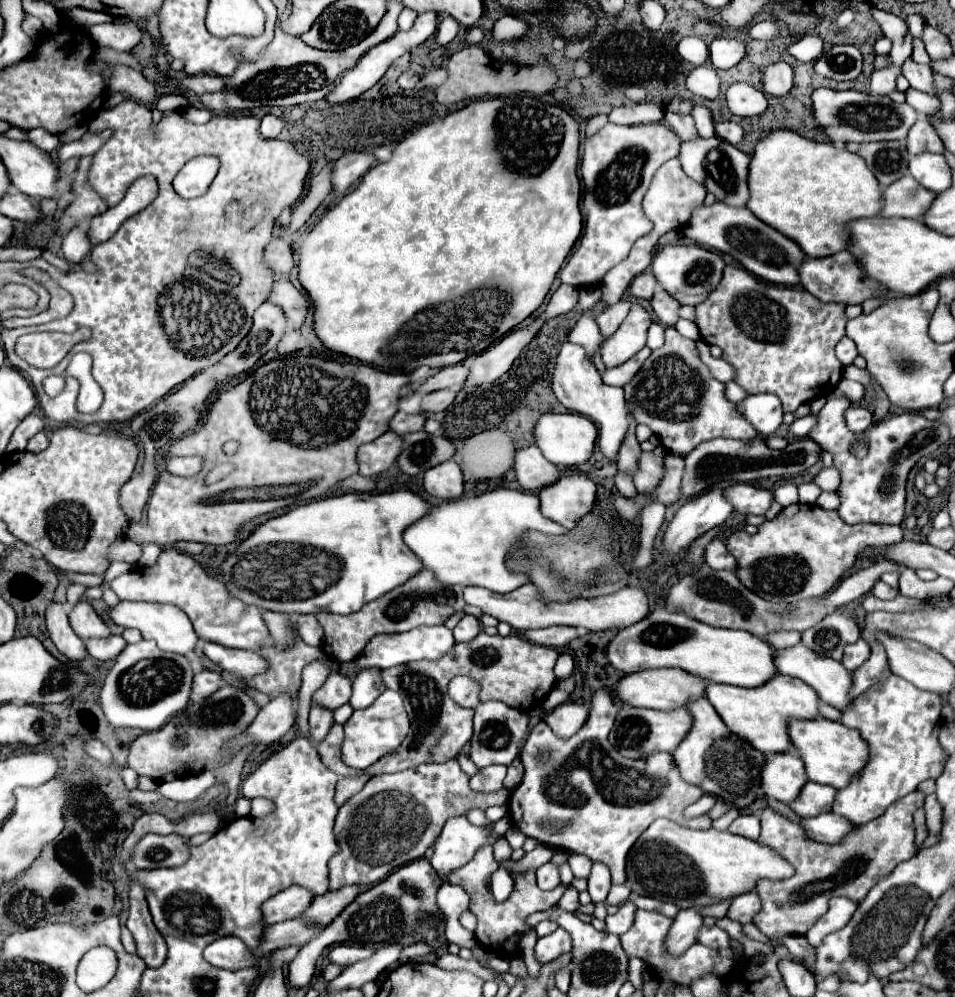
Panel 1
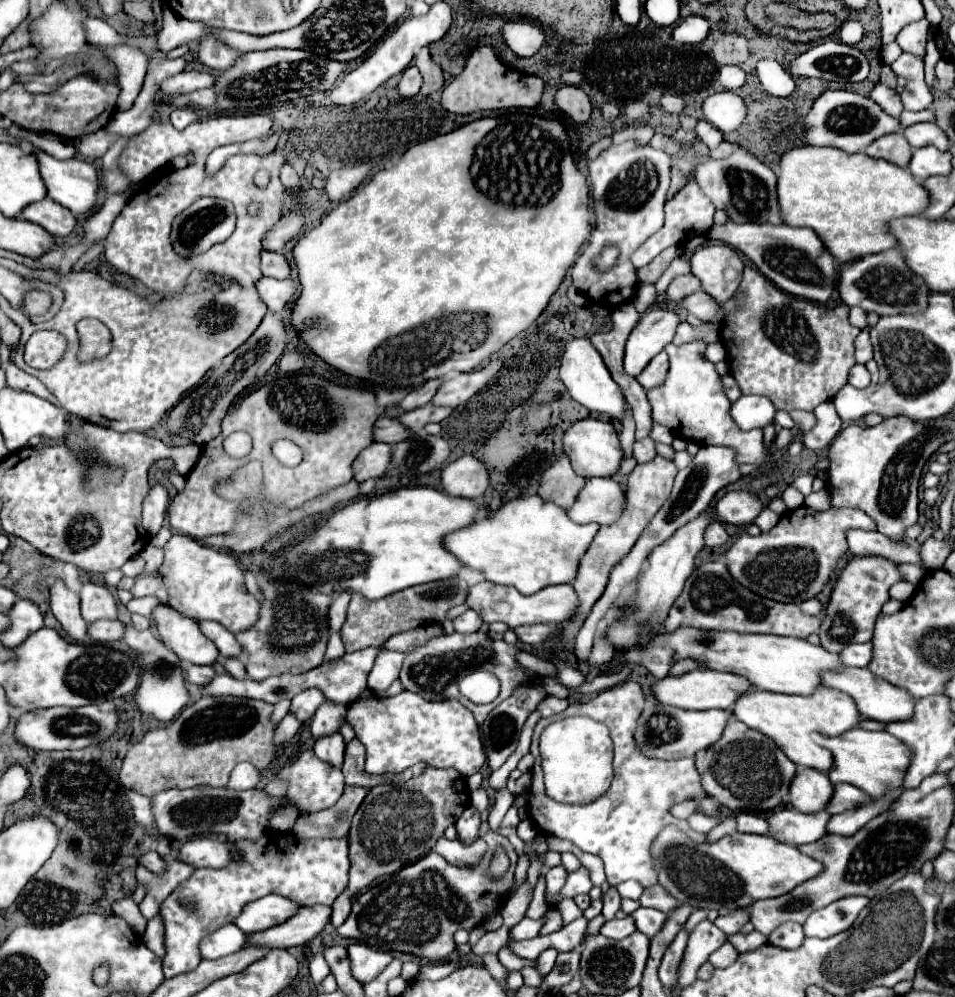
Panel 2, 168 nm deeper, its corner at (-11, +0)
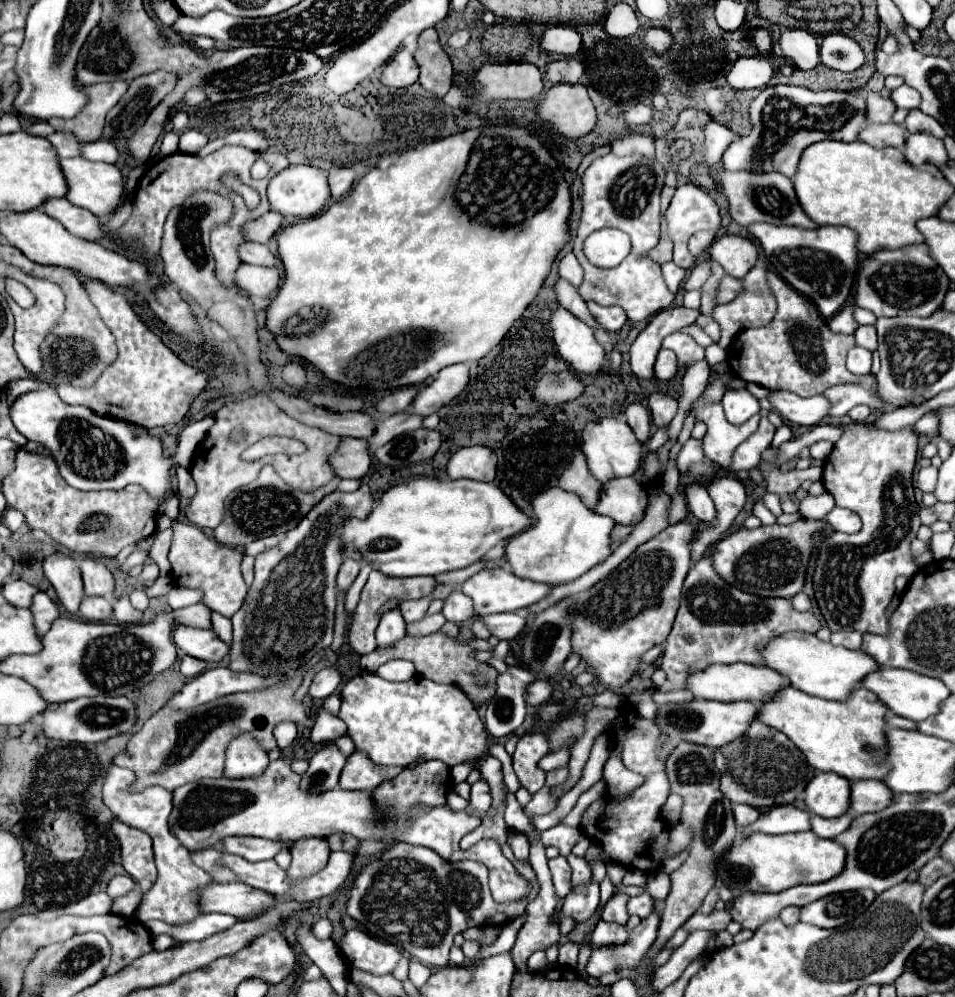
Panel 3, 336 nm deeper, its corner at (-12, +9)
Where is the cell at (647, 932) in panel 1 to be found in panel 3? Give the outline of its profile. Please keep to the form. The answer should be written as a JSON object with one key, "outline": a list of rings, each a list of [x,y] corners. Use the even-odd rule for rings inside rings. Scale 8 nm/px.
{"outline":[[[643,892],[641,896],[629,898],[627,910],[629,910],[629,914],[637,914],[639,918],[645,918],[645,916],[649,916],[655,910],[655,902],[653,902],[653,898],[647,892]]]}

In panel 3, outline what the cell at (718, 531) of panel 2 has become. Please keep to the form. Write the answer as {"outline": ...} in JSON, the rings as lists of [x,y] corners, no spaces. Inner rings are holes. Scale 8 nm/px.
{"outline":[[[691,484],[689,488],[685,488],[685,498],[687,498],[689,510],[695,514],[697,520],[705,524],[713,524],[713,520],[717,518],[717,512],[703,484]]]}

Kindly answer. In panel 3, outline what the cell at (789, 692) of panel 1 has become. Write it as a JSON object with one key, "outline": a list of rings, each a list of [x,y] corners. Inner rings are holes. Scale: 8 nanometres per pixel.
{"outline":[[[785,686],[759,706],[757,718],[783,732],[805,754],[807,762],[821,772],[835,772],[847,780],[881,780],[887,774],[885,754],[885,704],[869,690],[855,688],[849,700],[823,700],[793,686]]]}

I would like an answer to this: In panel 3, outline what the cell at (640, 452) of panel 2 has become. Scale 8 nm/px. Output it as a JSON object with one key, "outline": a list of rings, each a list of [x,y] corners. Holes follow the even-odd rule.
{"outline":[[[629,404],[625,410],[625,418],[627,418],[627,424],[631,426],[631,430],[635,432],[637,440],[641,444],[645,444],[651,436],[651,418],[649,418],[647,408],[641,404]]]}

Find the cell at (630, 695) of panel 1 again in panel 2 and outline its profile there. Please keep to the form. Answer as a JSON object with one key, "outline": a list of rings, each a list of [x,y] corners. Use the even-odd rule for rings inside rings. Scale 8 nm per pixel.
{"outline":[[[696,669],[692,673],[684,673],[680,677],[664,677],[664,681],[652,683],[654,697],[672,707],[680,709],[692,709],[692,711],[704,711],[704,709],[732,709],[732,705],[738,701],[740,695],[752,689],[752,683],[746,677],[738,677],[734,673],[726,671],[714,671],[714,669]]]}

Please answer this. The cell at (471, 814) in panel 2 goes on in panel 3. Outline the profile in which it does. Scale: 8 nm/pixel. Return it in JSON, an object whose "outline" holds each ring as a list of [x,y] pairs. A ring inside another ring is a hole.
{"outline":[[[479,780],[477,784],[471,786],[471,798],[467,810],[475,814],[485,814],[491,808],[491,788],[485,780]]]}

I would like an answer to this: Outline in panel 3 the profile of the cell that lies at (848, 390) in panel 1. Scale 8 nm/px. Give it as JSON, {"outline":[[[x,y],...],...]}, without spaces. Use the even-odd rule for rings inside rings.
{"outline":[[[861,346],[851,348],[847,354],[847,368],[849,368],[849,372],[853,372],[857,376],[869,374],[871,372],[871,352]]]}

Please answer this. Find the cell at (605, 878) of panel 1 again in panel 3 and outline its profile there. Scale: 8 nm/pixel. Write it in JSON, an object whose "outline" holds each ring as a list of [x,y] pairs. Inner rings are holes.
{"outline":[[[623,890],[617,892],[617,894],[605,904],[605,910],[603,910],[601,918],[607,920],[607,922],[619,922],[619,924],[625,924],[627,918],[629,918],[629,916],[627,916],[627,908],[625,908],[627,900],[629,900],[629,896],[627,896]]]}

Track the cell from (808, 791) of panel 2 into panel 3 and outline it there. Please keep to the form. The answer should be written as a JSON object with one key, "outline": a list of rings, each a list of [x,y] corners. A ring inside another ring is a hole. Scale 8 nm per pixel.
{"outline":[[[817,772],[805,786],[805,804],[811,814],[833,818],[849,810],[849,780],[831,772]]]}

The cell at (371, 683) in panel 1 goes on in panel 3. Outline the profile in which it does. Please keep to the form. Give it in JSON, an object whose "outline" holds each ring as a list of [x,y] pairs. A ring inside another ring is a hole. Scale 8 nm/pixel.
{"outline":[[[389,610],[377,626],[377,648],[393,648],[395,642],[405,638],[407,628],[399,610]]]}

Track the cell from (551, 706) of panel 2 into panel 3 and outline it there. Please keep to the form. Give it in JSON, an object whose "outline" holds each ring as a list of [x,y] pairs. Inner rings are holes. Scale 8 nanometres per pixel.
{"outline":[[[535,680],[531,686],[529,686],[529,692],[527,692],[527,702],[535,708],[547,704],[551,700],[551,694],[553,694],[553,688],[547,680]]]}

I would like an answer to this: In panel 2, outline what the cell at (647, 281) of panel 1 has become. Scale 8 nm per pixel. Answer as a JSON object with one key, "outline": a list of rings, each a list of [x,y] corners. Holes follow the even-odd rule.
{"outline":[[[688,273],[688,275],[678,275],[678,277],[670,283],[666,295],[668,295],[668,299],[680,301],[680,299],[684,299],[684,297],[688,297],[688,295],[700,291],[700,289],[702,289],[702,287],[700,287],[700,281],[698,281],[692,273]]]}

